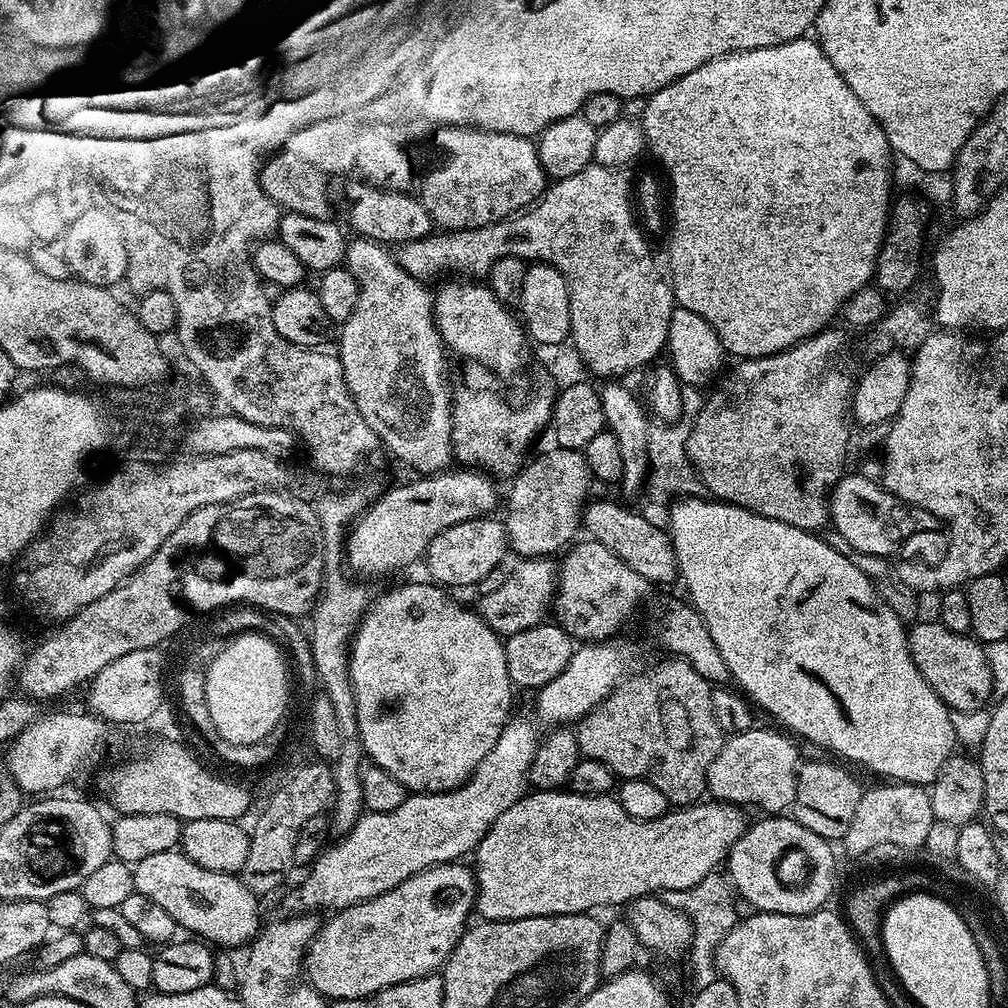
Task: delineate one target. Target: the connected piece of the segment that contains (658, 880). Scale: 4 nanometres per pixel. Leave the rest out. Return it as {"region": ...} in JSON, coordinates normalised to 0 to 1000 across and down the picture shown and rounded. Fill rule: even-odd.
{"region":[[[528,784],[518,791],[506,804],[500,805],[486,819],[486,823],[478,831],[470,846],[470,868],[472,871],[472,900],[473,906],[481,913],[517,913],[527,909],[561,909],[570,905],[586,906],[587,901],[595,901],[598,897],[622,898],[634,889],[654,887],[659,883],[681,883],[683,880],[690,879],[696,871],[700,871],[705,865],[711,864],[721,854],[724,843],[732,831],[736,831],[740,820],[738,813],[739,803],[732,798],[720,798],[717,796],[691,796],[682,800],[672,801],[664,804],[658,810],[648,813],[630,813],[614,796],[610,789],[600,788],[597,790],[586,790],[577,788],[570,784]]]}

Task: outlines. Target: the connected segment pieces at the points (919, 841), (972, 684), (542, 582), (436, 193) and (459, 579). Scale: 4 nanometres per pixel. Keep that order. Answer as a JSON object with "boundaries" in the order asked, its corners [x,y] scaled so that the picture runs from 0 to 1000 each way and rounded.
{"boundaries":[[[[873,776],[870,782],[858,781],[853,788],[847,815],[838,827],[835,840],[845,849],[857,849],[872,837],[886,837],[889,841],[917,841],[919,826],[926,815],[921,786],[911,778]]],[[[925,615],[918,619],[906,618],[900,624],[907,661],[911,661],[915,673],[923,677],[927,688],[931,688],[945,707],[968,706],[979,694],[985,693],[982,657],[978,657],[976,639],[955,627],[938,625],[937,619]]],[[[529,552],[515,557],[516,561],[505,566],[501,579],[486,589],[476,591],[474,606],[498,633],[514,629],[514,625],[526,625],[526,621],[541,618],[540,611],[549,606],[552,594],[552,577],[554,574],[554,560],[551,555],[542,552]]],[[[438,127],[432,135],[440,156],[425,172],[420,172],[419,205],[427,208],[427,216],[434,227],[459,228],[486,224],[527,206],[540,193],[540,166],[532,152],[532,143],[525,136],[477,131],[472,127]]],[[[487,511],[475,512],[462,518],[454,518],[454,522],[446,522],[431,534],[431,538],[423,542],[425,548],[425,567],[432,578],[445,584],[467,584],[486,565],[497,563],[501,559],[500,551],[505,551],[504,526],[499,515],[488,516]]]]}

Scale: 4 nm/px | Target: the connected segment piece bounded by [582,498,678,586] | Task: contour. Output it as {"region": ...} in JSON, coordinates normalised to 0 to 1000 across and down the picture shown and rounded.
{"region":[[[591,494],[580,503],[577,509],[577,524],[578,527],[583,527],[582,531],[586,535],[593,537],[597,542],[601,542],[601,546],[613,550],[613,554],[617,554],[617,558],[621,558],[621,562],[625,562],[625,565],[633,565],[633,569],[637,569],[637,573],[641,573],[644,579],[654,581],[654,579],[667,579],[670,575],[672,578],[673,564],[667,533],[660,525],[658,528],[649,517],[642,516],[637,509],[626,508],[625,505],[610,500],[607,494]]]}

